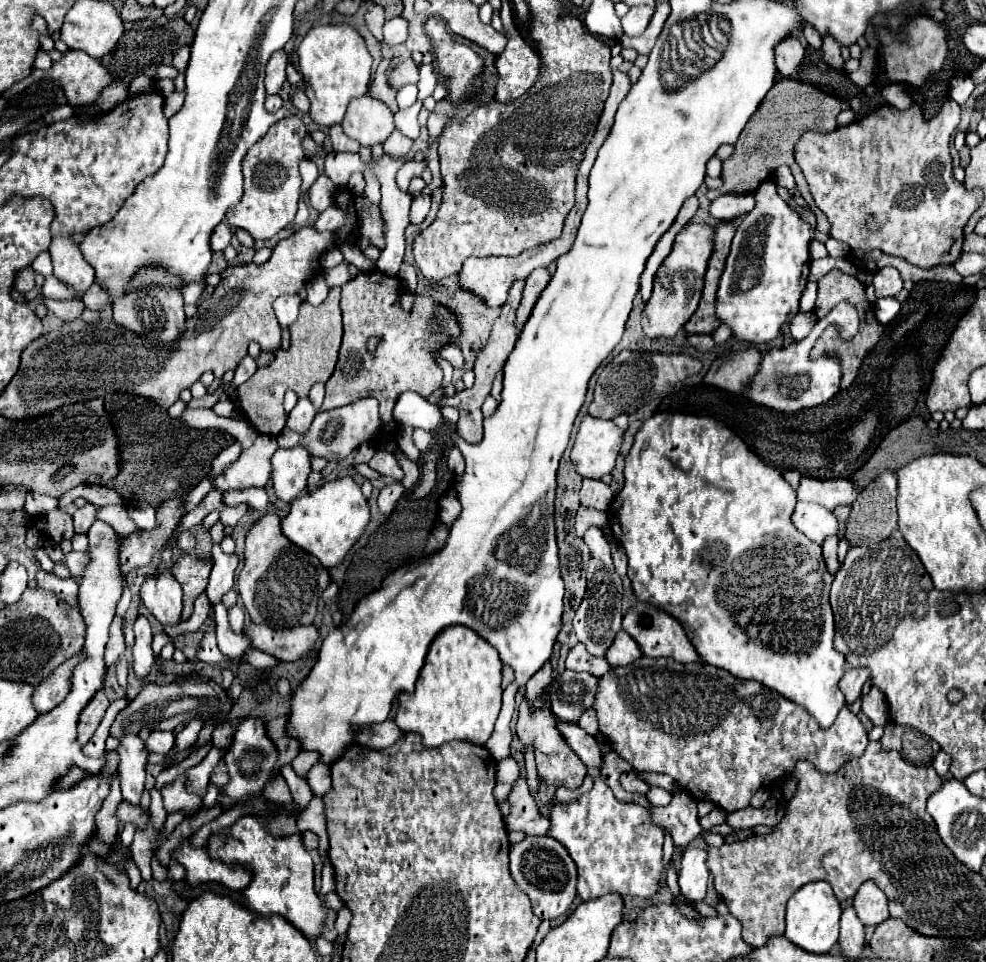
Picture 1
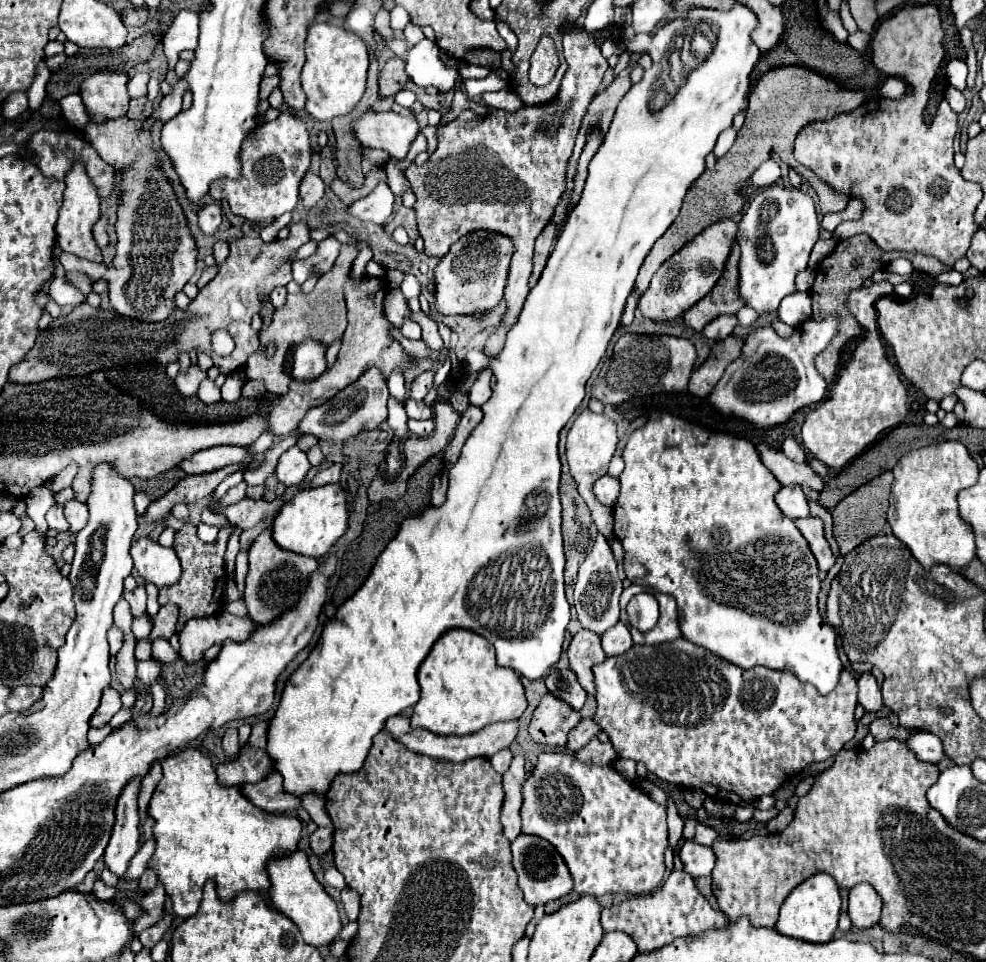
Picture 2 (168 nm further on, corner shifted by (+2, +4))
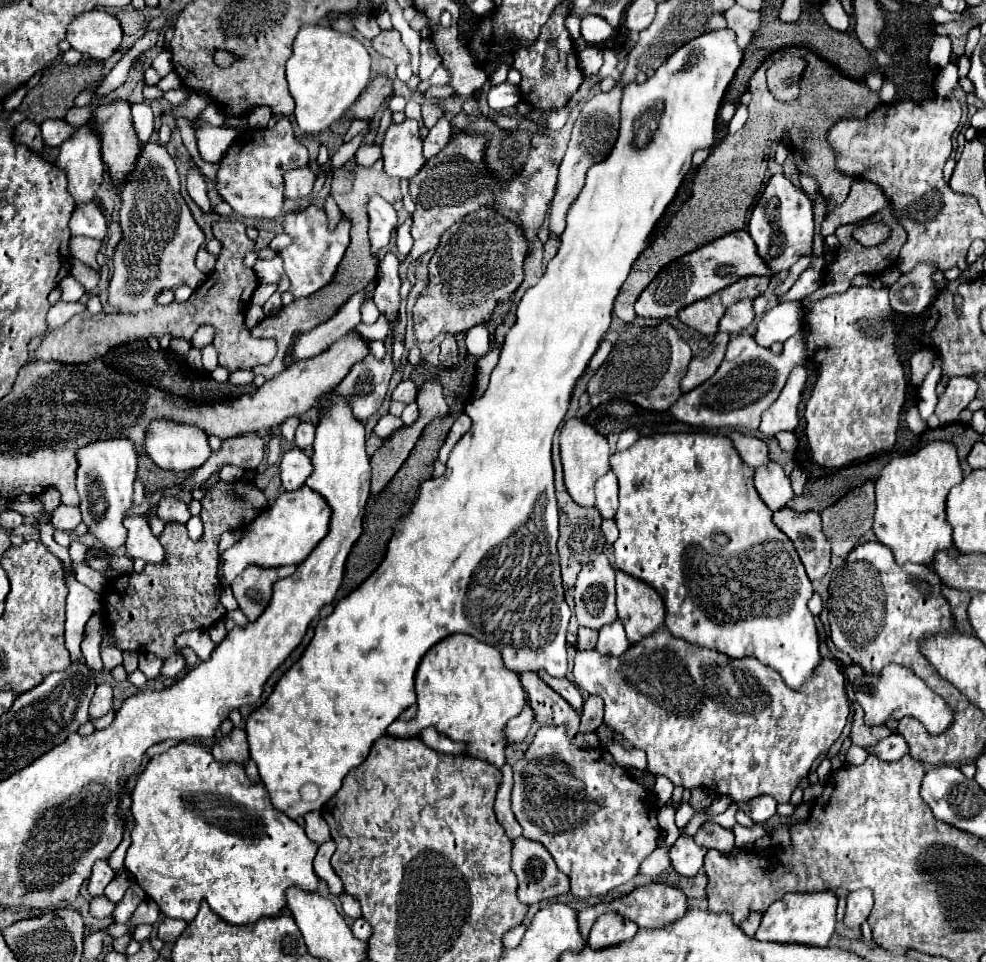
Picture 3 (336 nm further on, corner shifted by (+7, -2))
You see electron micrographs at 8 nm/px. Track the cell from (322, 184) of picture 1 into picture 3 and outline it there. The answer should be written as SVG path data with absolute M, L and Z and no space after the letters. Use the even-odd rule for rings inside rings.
M298 167L284 175L284 195L288 199L300 199L310 195L316 181L316 173L310 167Z

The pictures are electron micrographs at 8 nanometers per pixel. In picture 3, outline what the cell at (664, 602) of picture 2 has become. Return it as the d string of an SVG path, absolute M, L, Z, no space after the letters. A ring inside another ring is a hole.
M616 571L616 607L630 643L656 631L666 615L660 593L624 571Z

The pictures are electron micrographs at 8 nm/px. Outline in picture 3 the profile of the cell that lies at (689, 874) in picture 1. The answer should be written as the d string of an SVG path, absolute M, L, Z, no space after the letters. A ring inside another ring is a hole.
M690 835L678 837L672 851L670 851L672 867L676 869L678 875L684 875L684 877L698 875L700 867L704 865L704 855L706 855L706 849L696 845L694 837L690 837Z

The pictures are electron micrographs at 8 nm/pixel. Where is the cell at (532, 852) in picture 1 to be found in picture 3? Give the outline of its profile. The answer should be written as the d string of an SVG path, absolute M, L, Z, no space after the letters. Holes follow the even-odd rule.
M518 837L514 841L512 871L518 877L518 899L522 903L526 903L526 905L540 903L544 899L550 899L550 897L556 897L556 895L562 895L562 893L570 891L570 879L568 879L568 875L564 875L556 867L556 863L554 863L552 855L548 853L548 849L544 845L540 845L538 841L530 841L526 837Z

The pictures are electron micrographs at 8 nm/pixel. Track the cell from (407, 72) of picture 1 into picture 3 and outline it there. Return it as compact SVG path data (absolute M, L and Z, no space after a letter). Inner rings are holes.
M374 77L368 87L360 93L358 101L354 103L354 107L348 111L348 115L344 119L372 119L374 113L378 111L378 107L384 103L386 95L392 93L392 81L388 77Z

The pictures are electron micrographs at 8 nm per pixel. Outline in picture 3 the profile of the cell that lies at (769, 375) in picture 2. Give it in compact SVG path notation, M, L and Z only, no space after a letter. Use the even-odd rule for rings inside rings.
M802 331L784 343L782 355L774 355L770 349L756 345L752 335L738 335L730 339L720 369L706 383L682 393L668 411L674 419L694 427L758 429L760 415L778 399L794 365L806 365L806 345Z

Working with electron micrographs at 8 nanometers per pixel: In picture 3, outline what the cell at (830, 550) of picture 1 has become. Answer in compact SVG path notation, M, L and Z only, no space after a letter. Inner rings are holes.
M784 507L782 511L774 511L772 521L794 543L810 581L822 579L830 567L830 543L822 533L820 513L818 511L798 513L792 511L790 507Z

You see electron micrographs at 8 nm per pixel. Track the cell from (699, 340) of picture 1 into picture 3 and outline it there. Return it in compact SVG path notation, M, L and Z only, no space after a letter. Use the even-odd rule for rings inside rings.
M744 299L734 303L720 321L720 331L742 333L754 321L754 299Z

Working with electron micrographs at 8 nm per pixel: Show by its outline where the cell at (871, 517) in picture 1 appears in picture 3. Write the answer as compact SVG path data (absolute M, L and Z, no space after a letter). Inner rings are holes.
M864 483L822 511L824 535L830 541L834 555L844 557L870 533L874 509L874 483Z

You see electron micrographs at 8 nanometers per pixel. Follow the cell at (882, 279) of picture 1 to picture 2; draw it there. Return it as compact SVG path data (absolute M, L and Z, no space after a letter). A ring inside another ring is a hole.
M883 279L871 287L863 287L849 293L847 307L867 329L867 339L857 347L853 359L841 369L837 383L833 385L829 397L811 411L805 419L805 429L801 429L803 445L825 465L833 469L845 467L857 455L861 455L871 443L875 443L885 431L897 427L907 413L907 389L901 383L897 369L889 363L877 333L877 309L875 301L891 295L893 285Z

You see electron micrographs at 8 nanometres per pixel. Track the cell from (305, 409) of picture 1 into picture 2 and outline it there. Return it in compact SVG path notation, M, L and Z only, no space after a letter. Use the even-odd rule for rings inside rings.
M303 341L295 351L293 379L301 383L315 381L325 371L325 349L317 341Z

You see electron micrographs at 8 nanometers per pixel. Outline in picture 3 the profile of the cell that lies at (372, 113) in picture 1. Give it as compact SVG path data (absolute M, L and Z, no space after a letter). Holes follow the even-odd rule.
M406 119L400 125L388 127L382 143L382 159L386 173L400 179L414 177L426 165L416 121Z

